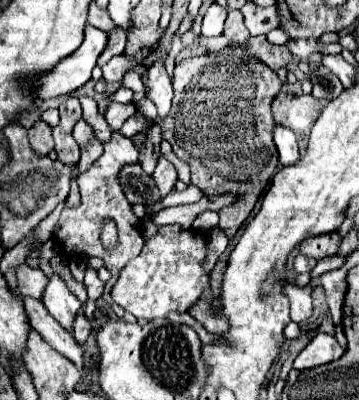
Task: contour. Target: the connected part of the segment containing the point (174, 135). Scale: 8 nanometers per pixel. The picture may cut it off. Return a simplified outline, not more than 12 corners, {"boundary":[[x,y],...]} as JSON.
{"boundary":[[242,47],[174,69],[156,121],[234,237],[278,171],[276,71]]}

